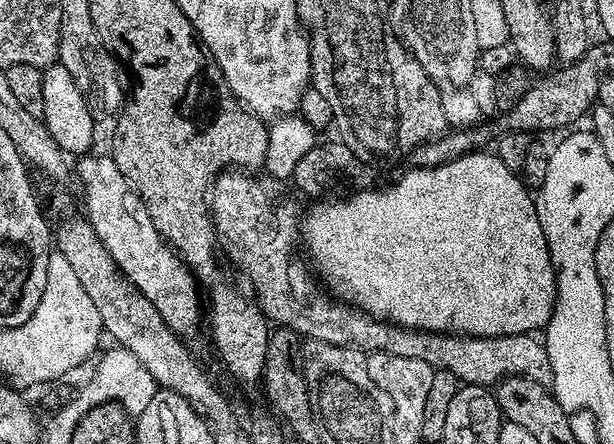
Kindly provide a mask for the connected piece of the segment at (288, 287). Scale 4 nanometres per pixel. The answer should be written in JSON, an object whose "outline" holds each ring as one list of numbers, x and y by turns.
{"outline":[[223,171,214,178,212,192,208,204,214,222,217,240,227,249,226,257,246,276,248,284,254,288,253,300,258,302,267,322,278,327,285,327,291,334,303,333,311,337,314,343,323,345,348,345,357,347,367,354,387,353,388,355,404,355,404,359,420,359,437,370,446,370,455,378,467,385,493,386,504,377,531,377,536,383,547,387,553,386,552,359,548,359,548,351,537,336,529,333,513,333,503,337,468,337,459,334,432,333,421,329,403,329,400,325,391,325,388,321,380,321,377,317,368,317,355,311,351,306,335,299,324,291,319,278,308,268,307,262,298,258,300,249,300,229,294,225,286,225,286,217,282,214,282,189,280,181,271,175,254,177,250,171]]}

